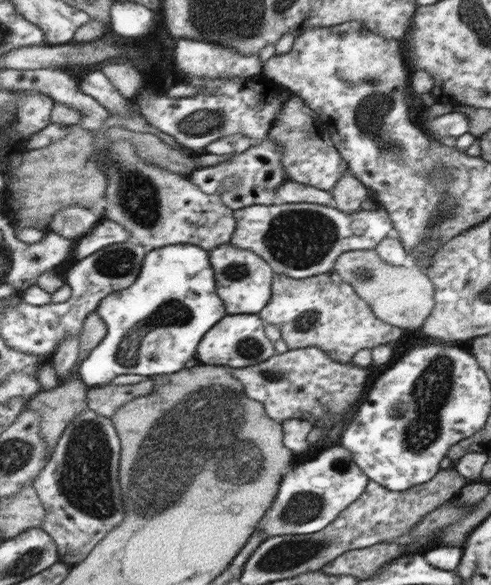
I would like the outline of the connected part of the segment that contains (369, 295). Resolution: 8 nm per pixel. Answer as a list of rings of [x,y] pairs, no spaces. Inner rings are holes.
[[[372,250],[348,251],[341,254],[335,262],[334,272],[338,273],[344,282],[355,287],[360,298],[364,299],[374,313],[384,322],[401,329],[418,330],[427,320],[431,310],[435,306],[434,283],[430,276],[424,271],[424,268],[413,264],[411,267],[394,266],[392,263],[385,261],[377,252]]]

